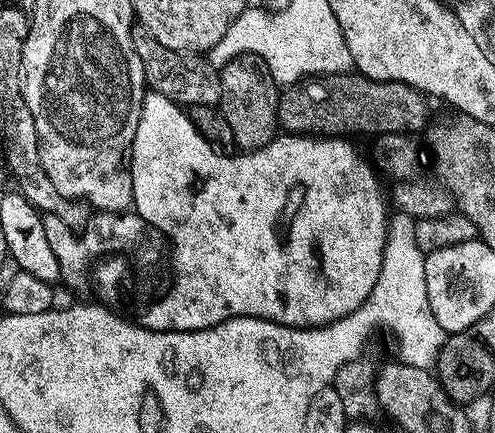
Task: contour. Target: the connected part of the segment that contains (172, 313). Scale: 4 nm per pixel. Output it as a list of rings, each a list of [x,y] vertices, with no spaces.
[[[149,90],[142,101],[136,139],[136,189],[132,192],[140,199],[140,207],[148,213],[148,219],[159,221],[160,227],[176,239],[176,263],[180,263],[180,283],[164,303],[160,303],[154,320],[158,331],[197,331],[210,329],[228,319],[254,317],[269,319],[272,323],[281,323],[284,327],[324,327],[335,319],[354,313],[370,297],[374,281],[382,269],[384,247],[388,243],[388,225],[390,207],[386,202],[386,191],[380,188],[376,180],[378,171],[360,156],[360,151],[344,137],[313,137],[310,135],[277,134],[265,147],[251,153],[219,155],[212,146],[194,129],[192,118],[181,104],[162,97],[154,90]]]

